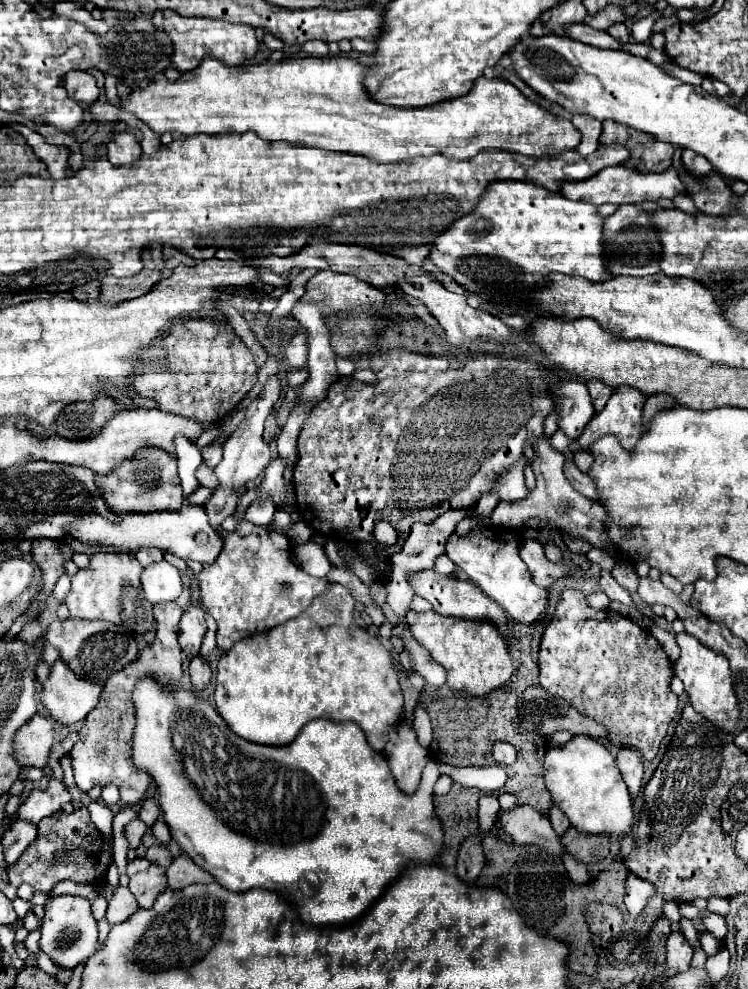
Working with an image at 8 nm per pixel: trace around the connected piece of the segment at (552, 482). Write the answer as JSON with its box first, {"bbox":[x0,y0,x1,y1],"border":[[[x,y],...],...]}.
{"bbox":[489,439,625,563],"border":[[[541,439],[539,443],[535,443],[535,461],[533,461],[533,473],[537,477],[537,487],[521,501],[499,501],[499,505],[493,509],[489,521],[496,528],[506,530],[519,529],[529,521],[539,521],[539,523],[549,523],[551,527],[577,537],[577,539],[585,539],[587,543],[591,543],[591,547],[597,547],[605,553],[609,553],[617,563],[625,563],[625,557],[621,555],[619,547],[615,547],[615,543],[609,539],[607,535],[607,509],[597,503],[591,501],[587,497],[583,497],[581,493],[577,493],[569,481],[563,475],[563,463],[565,463],[565,455],[557,453],[547,439]]]}

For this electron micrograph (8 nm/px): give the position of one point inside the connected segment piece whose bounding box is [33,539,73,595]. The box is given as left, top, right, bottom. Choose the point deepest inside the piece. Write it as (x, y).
(51, 556)

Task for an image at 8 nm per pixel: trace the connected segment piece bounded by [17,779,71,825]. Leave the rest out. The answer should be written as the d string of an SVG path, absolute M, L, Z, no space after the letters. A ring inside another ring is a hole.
M51 779L45 791L31 791L31 795L25 799L25 803L17 809L17 817L23 821L29 821L37 825L41 819L51 817L63 809L65 803L71 801L71 795L63 783L57 779Z

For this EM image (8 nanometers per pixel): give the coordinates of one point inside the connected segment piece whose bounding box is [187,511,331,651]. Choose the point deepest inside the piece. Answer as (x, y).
(254, 584)

